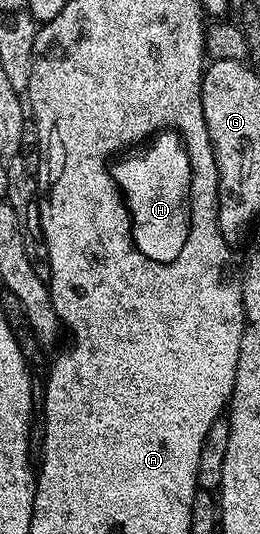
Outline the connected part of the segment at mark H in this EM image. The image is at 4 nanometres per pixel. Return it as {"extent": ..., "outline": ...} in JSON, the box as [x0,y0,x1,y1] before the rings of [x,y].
{"extent":[111,131,191,264],"outline":[[[172,131],[160,132],[150,140],[145,146],[142,146],[139,151],[143,155],[141,159],[133,159],[130,155],[124,156],[119,164],[114,164],[111,173],[115,176],[116,185],[119,186],[119,193],[123,197],[124,203],[127,205],[127,212],[131,214],[131,237],[135,244],[135,248],[144,255],[146,259],[152,259],[158,263],[164,264],[174,259],[179,258],[181,249],[187,244],[187,228],[189,226],[189,204],[191,202],[191,162],[187,156],[187,150],[184,147],[184,142],[179,135]]]}

